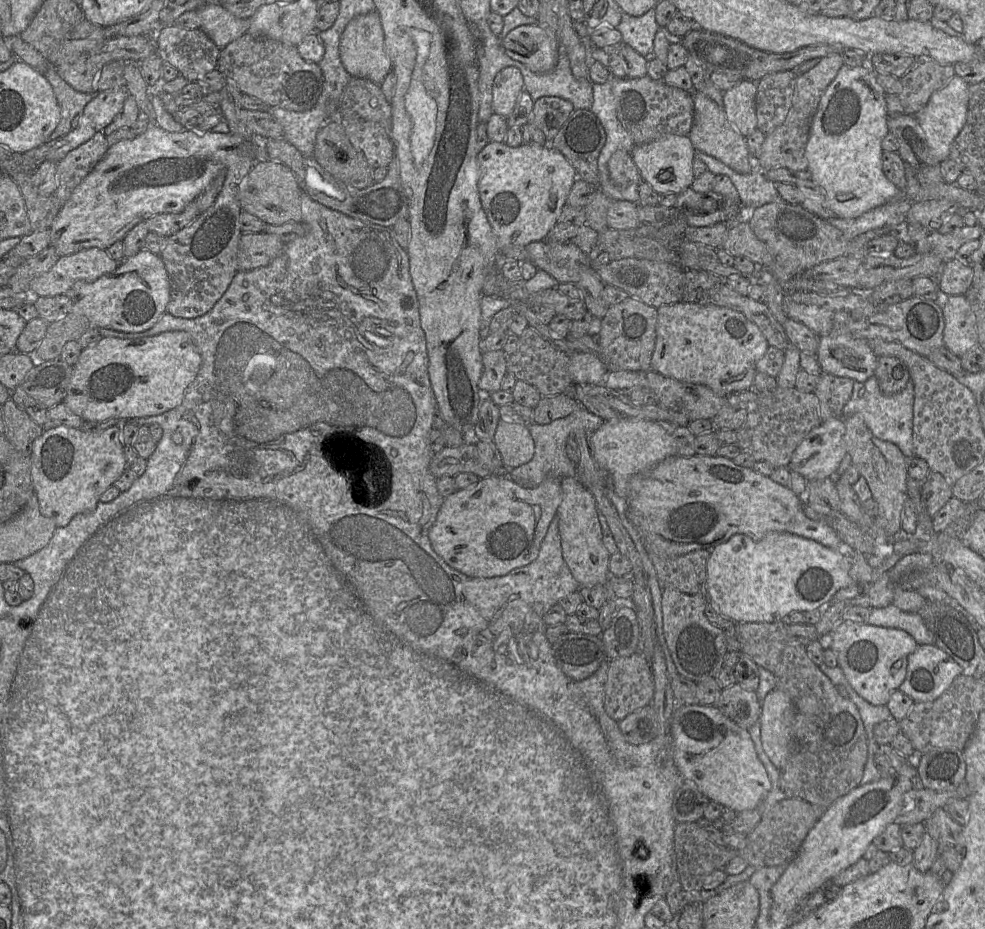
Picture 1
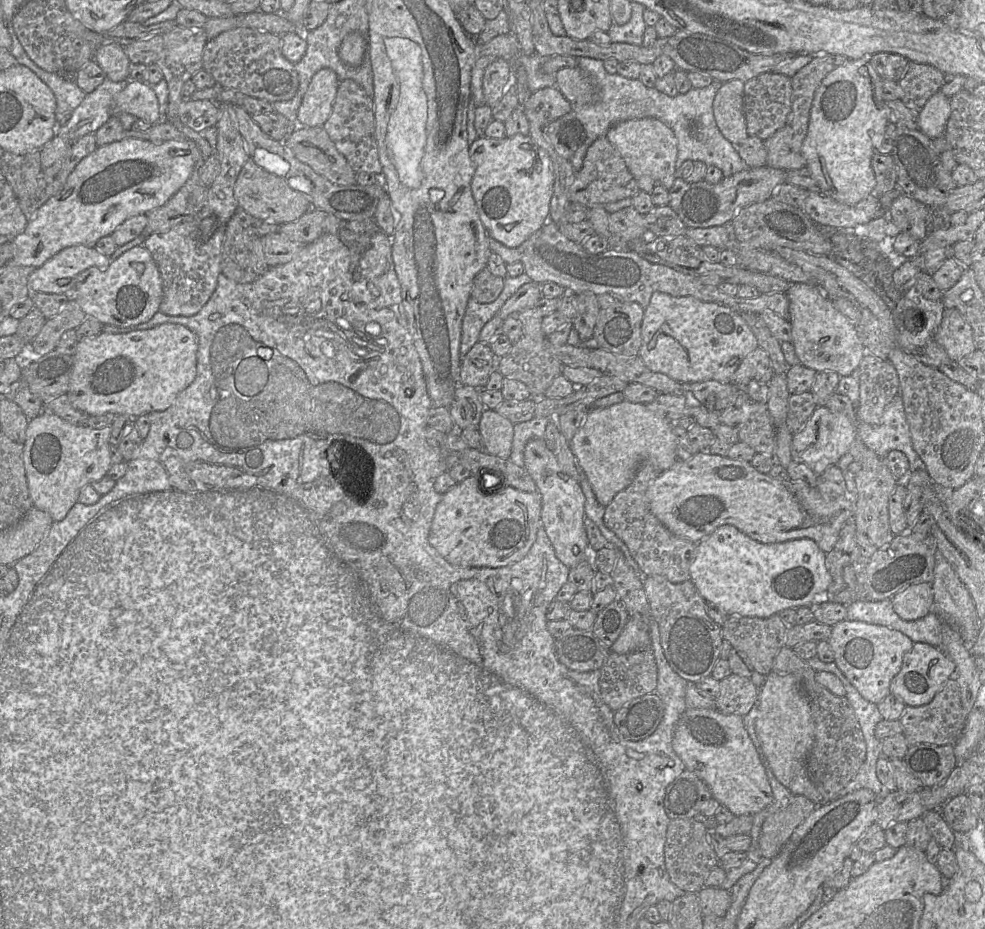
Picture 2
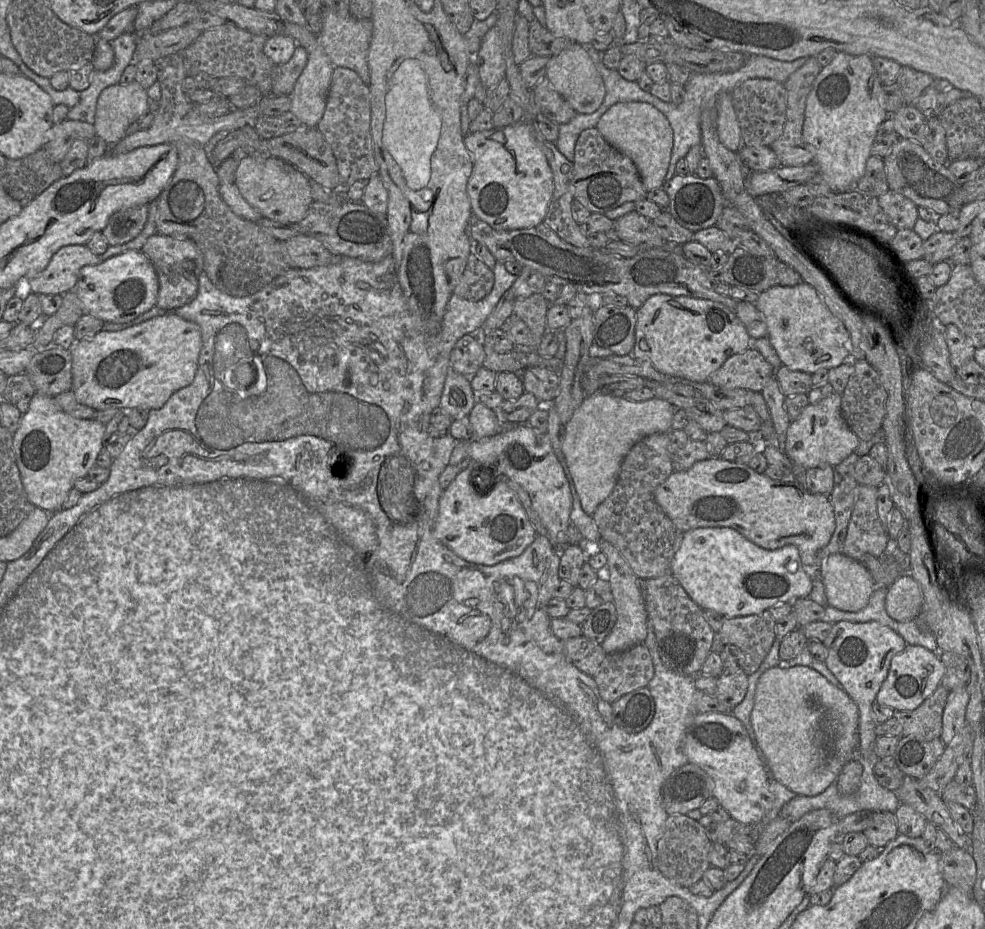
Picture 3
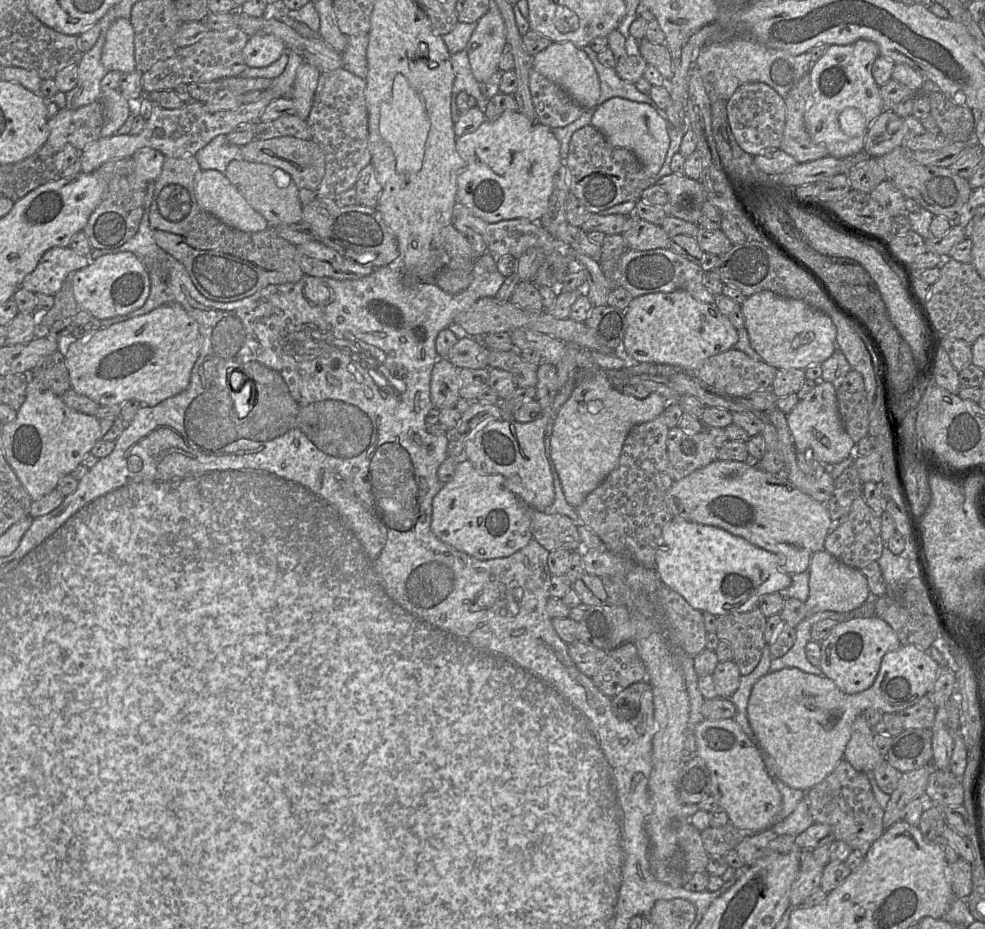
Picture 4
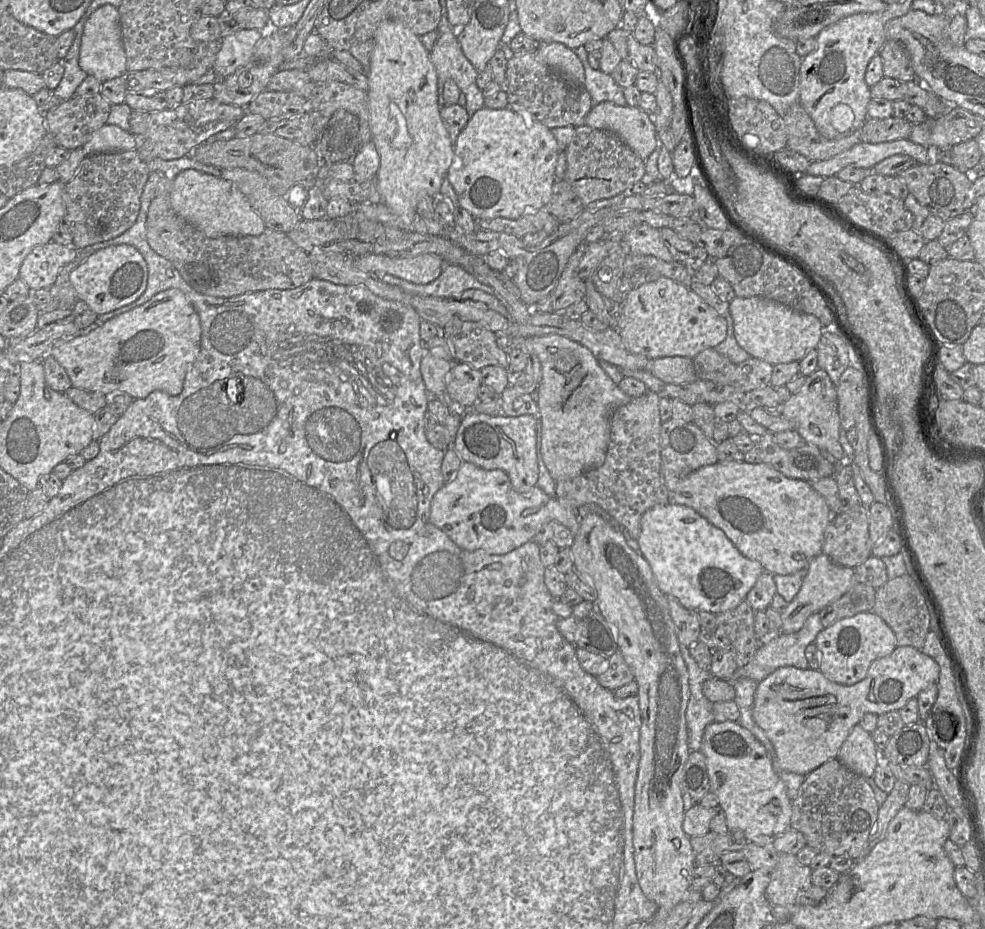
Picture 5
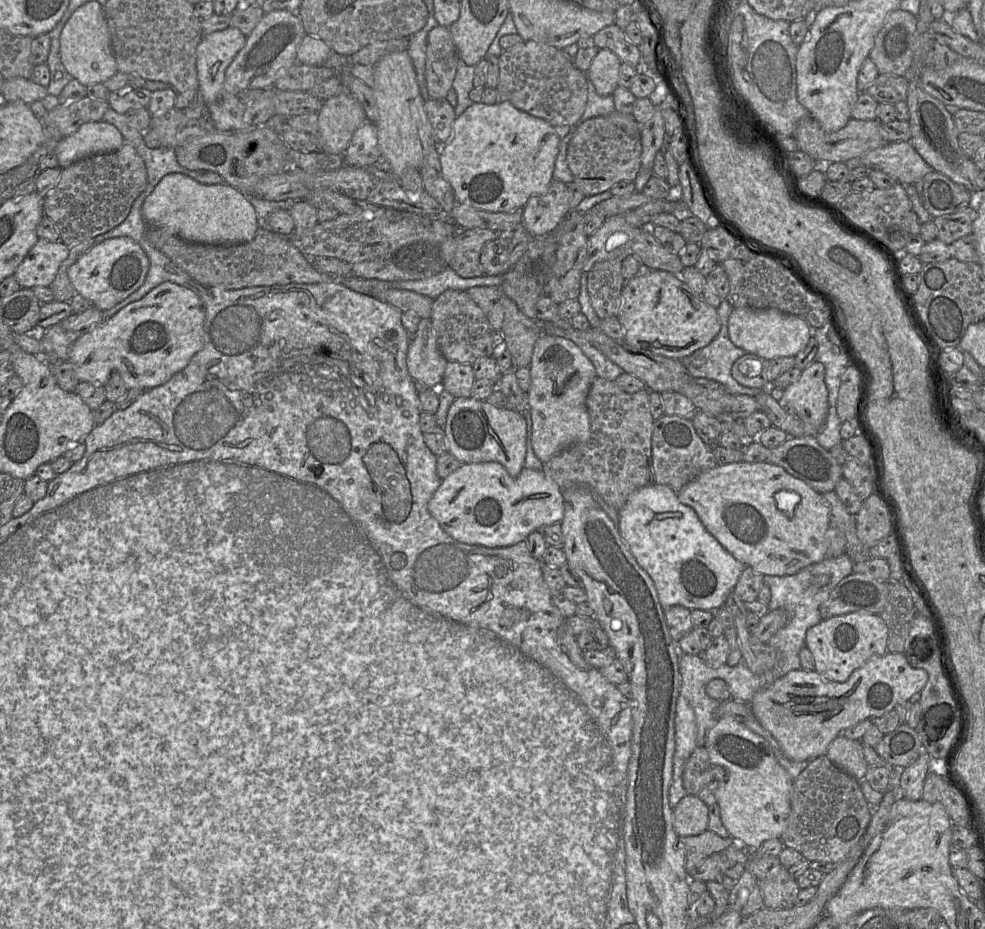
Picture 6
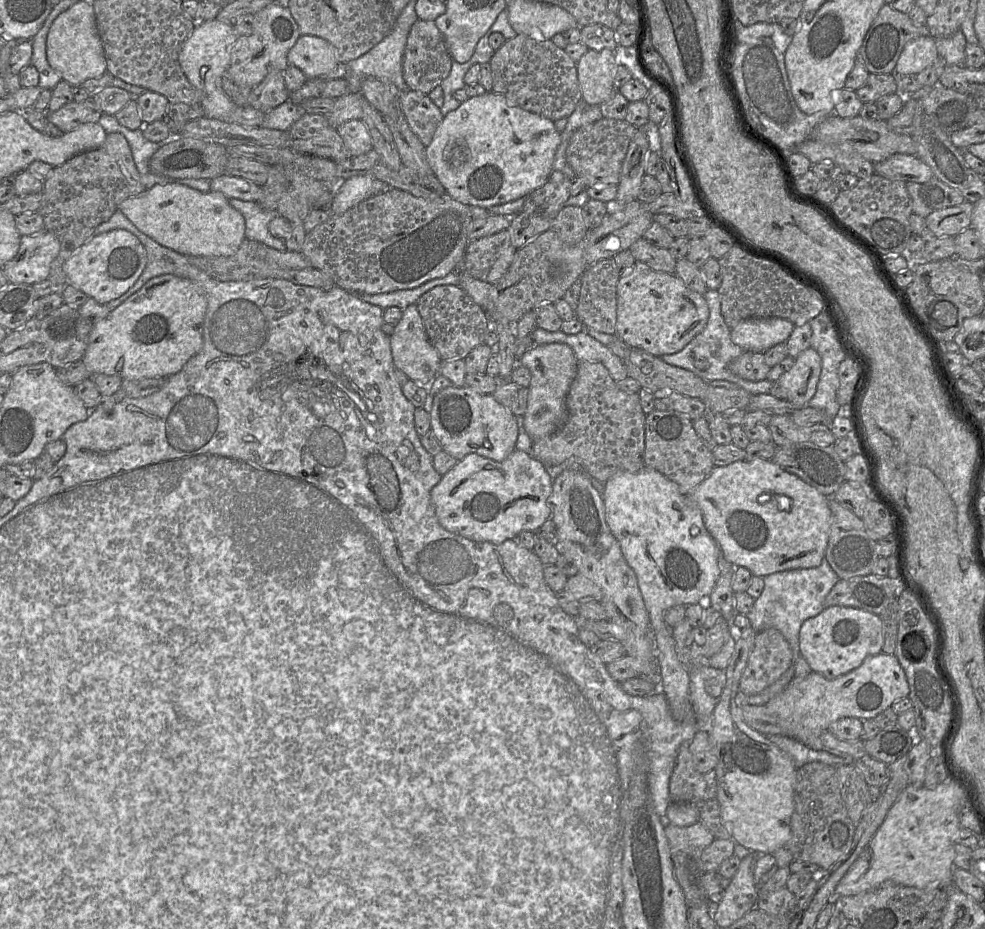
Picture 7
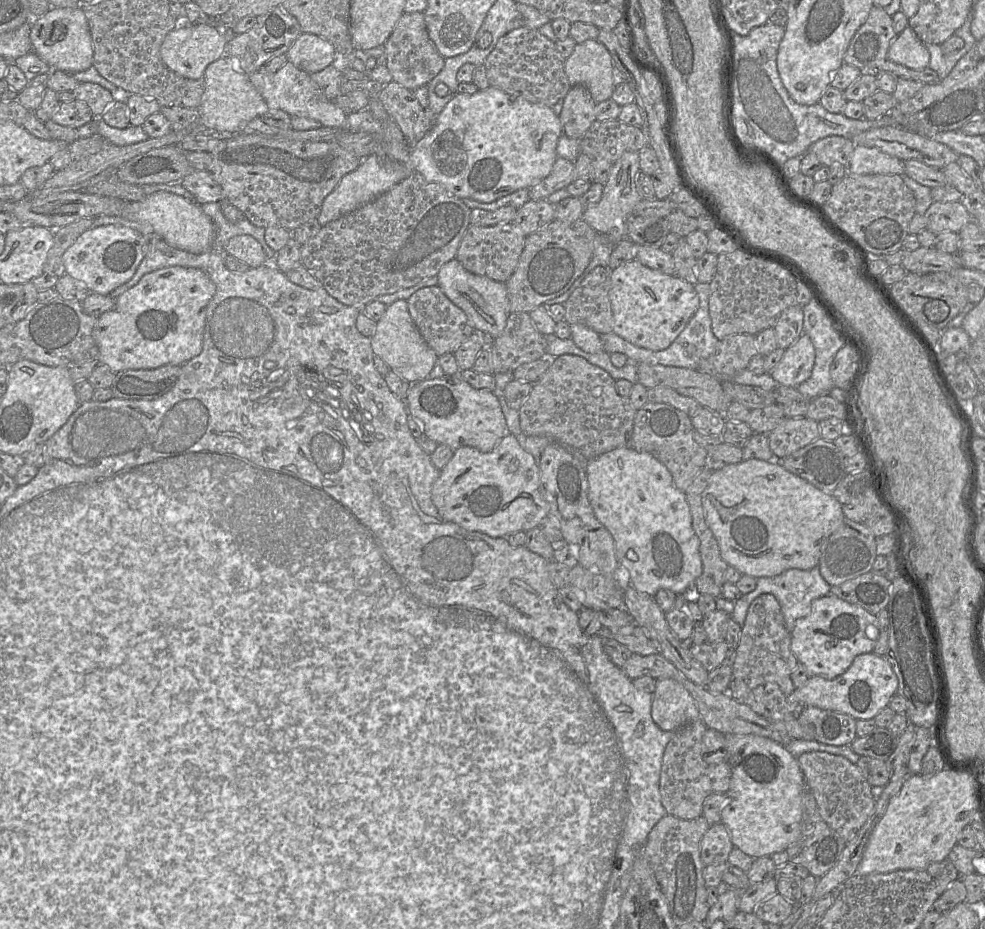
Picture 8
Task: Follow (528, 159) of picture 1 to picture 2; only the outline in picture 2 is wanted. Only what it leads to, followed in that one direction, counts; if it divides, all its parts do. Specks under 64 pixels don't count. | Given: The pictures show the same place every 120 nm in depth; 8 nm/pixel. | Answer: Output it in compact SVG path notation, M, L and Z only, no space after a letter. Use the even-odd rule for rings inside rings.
M529 135L477 137L469 145L474 164L471 192L488 236L508 247L518 247L546 222L554 188L554 170L547 152Z

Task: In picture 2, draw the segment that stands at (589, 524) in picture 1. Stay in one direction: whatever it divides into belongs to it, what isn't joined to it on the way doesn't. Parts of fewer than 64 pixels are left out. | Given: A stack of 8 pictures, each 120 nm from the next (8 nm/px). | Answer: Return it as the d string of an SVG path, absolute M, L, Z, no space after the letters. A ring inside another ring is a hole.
M531 439L524 448L524 468L534 480L541 495L541 526L545 529L557 558L574 568L591 558L585 529L585 495L580 484L560 465L543 439Z

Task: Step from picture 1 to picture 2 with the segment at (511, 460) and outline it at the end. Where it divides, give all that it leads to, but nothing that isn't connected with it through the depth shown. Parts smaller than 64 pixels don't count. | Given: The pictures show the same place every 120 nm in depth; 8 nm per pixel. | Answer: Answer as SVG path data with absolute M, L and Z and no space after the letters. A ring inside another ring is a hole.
M485 409L478 424L478 431L488 454L509 459L512 451L514 424L496 410Z

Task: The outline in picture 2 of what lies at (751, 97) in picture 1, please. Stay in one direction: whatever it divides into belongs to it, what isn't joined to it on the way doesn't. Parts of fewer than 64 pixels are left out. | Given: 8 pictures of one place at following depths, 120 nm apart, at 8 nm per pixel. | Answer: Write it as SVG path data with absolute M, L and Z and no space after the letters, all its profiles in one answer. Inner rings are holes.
M731 80L722 84L714 101L714 118L721 134L733 145L749 137L743 110L745 82Z

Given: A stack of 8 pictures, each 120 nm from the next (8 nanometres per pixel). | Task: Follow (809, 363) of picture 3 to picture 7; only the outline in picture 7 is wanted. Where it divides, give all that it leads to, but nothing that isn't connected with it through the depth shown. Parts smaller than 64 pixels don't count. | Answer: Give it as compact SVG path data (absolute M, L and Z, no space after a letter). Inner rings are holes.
M750 318L730 330L730 339L744 351L763 353L779 343L785 343L794 328L792 322L783 318Z

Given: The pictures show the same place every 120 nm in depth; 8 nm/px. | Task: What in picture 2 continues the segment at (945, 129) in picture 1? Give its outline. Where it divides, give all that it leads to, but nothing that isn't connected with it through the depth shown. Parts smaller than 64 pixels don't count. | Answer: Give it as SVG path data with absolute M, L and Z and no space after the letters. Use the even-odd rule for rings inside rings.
M936 92L920 110L919 130L930 139L945 135L950 112L950 98Z

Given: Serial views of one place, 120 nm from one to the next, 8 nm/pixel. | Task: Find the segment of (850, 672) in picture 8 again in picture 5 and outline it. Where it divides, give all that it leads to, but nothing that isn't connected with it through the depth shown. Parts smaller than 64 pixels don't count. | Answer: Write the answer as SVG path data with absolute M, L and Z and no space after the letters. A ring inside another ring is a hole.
M911 646L896 647L889 656L875 660L869 667L866 677L851 686L832 682L819 670L781 667L758 682L754 694L752 717L773 746L772 764L776 772L779 774L782 770L807 776L827 761L836 759L841 745L864 714L880 715L889 711L898 711L908 700L916 698L921 691L936 684L938 677L937 662Z

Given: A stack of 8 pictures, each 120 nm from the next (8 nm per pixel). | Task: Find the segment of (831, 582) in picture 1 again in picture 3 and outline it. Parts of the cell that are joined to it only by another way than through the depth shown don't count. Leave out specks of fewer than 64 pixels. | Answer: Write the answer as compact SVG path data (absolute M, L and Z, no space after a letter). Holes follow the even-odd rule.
M704 527L684 532L681 546L673 558L672 576L701 609L714 610L725 618L733 618L760 614L778 603L808 598L812 590L812 579L802 566L799 550L795 545L767 550L731 527Z

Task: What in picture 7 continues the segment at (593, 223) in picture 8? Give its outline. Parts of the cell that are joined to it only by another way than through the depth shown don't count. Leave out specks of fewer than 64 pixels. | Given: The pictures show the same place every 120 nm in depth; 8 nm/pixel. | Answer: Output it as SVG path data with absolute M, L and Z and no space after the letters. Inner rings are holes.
M638 128L623 161L616 198L605 203L607 215L623 210L627 203L637 199L642 178L646 175L646 156L648 152L649 142L645 129Z

